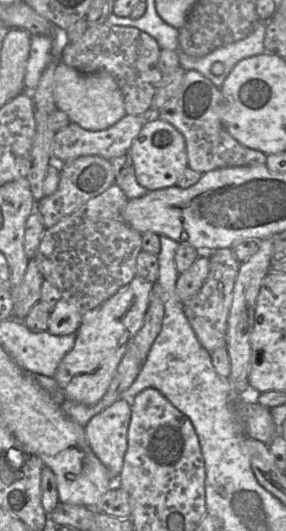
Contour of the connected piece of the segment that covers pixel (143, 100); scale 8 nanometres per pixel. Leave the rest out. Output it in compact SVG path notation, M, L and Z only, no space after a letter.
M101 24L88 26L78 41L66 43L61 51L61 60L84 74L109 73L121 90L126 114L143 115L150 109L164 75L158 67L160 53L157 41L137 28Z

